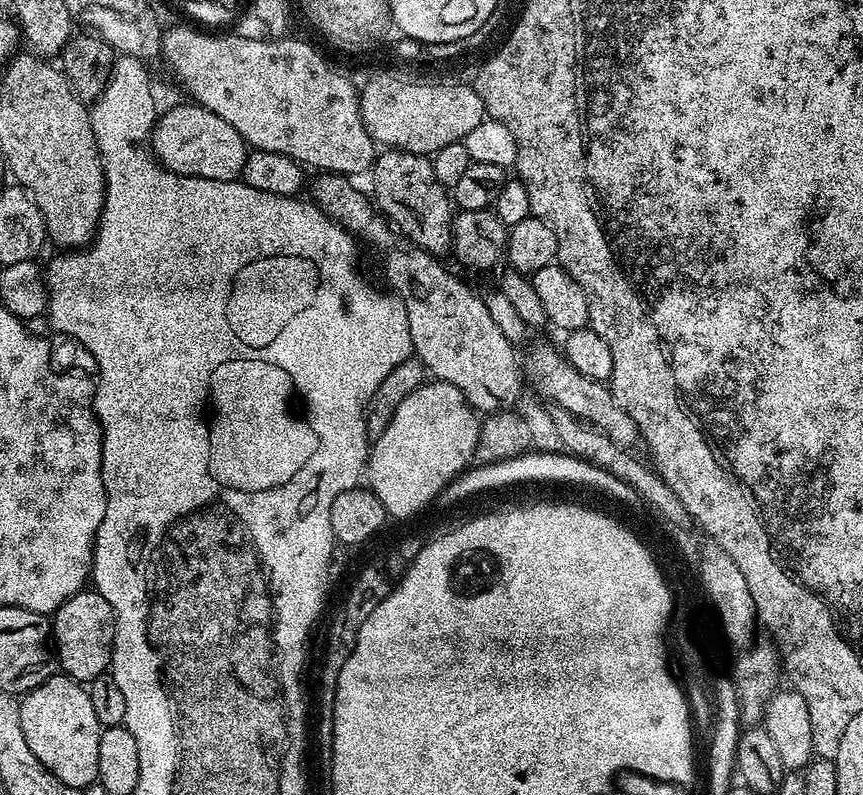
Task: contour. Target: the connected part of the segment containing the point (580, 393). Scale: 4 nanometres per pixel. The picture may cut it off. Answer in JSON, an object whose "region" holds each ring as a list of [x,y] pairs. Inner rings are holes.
{"region":[[[548,346],[536,347],[530,358],[525,359],[524,372],[527,381],[529,378],[533,386],[547,397],[547,401],[560,404],[576,418],[606,433],[616,445],[632,448],[632,445],[639,441],[637,424],[617,402],[611,389],[603,381],[586,378],[578,373],[557,349],[555,351]]]}

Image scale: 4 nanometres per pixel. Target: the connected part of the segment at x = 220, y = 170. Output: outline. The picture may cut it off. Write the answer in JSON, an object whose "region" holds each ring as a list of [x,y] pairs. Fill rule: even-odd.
{"region":[[[187,102],[181,108],[172,108],[157,119],[153,129],[150,147],[152,155],[160,165],[174,174],[197,176],[211,180],[235,180],[243,173],[244,163],[249,154],[242,134],[222,122],[218,114],[200,107],[195,102]]]}

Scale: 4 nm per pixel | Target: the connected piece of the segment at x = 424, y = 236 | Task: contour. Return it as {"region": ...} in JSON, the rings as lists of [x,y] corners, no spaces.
{"region":[[[384,150],[377,155],[371,169],[374,204],[385,220],[410,243],[429,256],[444,258],[451,250],[454,205],[449,189],[434,178],[434,166],[427,156],[413,152]]]}

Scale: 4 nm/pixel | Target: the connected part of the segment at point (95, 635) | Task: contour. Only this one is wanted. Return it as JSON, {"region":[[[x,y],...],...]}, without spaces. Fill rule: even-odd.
{"region":[[[95,590],[76,592],[66,602],[62,602],[62,606],[51,617],[50,623],[54,656],[63,675],[69,676],[72,680],[91,682],[109,671],[116,619],[114,610],[110,610],[110,602],[106,602],[106,598],[102,598],[100,592]]]}

